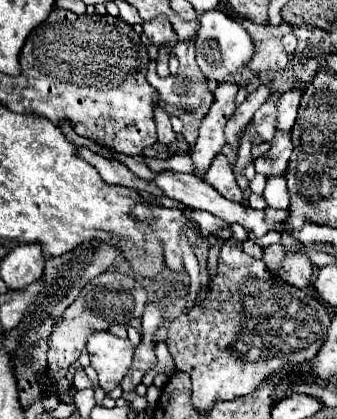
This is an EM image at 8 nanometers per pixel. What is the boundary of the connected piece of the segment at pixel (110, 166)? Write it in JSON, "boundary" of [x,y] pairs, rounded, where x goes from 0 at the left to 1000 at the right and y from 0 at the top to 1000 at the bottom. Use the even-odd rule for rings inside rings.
{"boundary":[[[228,351],[228,370],[240,379],[252,379],[258,389],[270,389],[294,413],[300,422],[318,432],[318,437],[335,437],[335,442],[371,442],[371,446],[389,446],[389,451],[436,451],[436,461],[454,461],[454,465],[478,465],[478,456],[466,451],[466,442],[454,432],[430,432],[412,427],[407,418],[395,418],[383,408],[377,394],[365,394],[359,384],[341,384],[341,379],[318,379],[318,375],[300,375],[288,365],[276,365],[264,351]]]}

